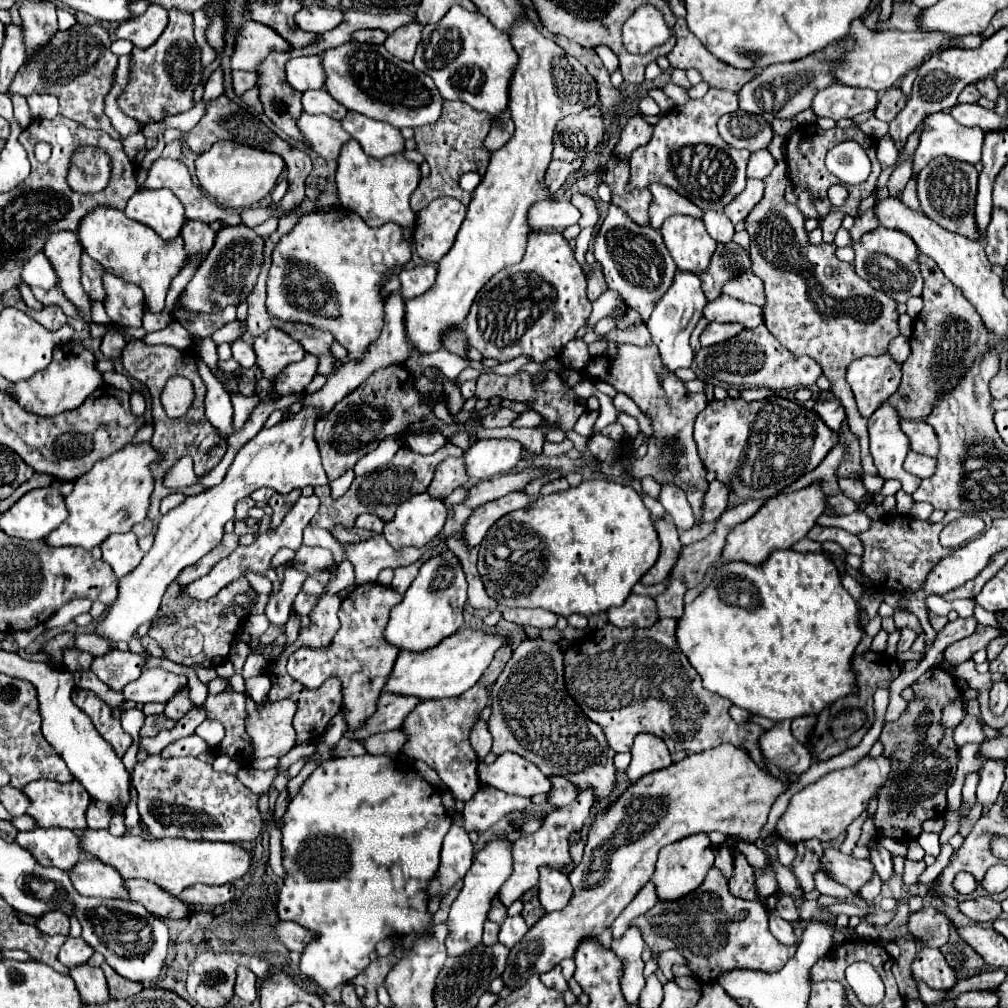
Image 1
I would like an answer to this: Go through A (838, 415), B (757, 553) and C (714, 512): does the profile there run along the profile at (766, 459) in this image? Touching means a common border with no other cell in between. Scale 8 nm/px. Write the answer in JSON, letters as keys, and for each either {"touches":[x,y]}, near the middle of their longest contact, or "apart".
{"A":{"touches":[823,421]},"B":{"touches":[773,495]},"C":{"touches":[727,488]}}

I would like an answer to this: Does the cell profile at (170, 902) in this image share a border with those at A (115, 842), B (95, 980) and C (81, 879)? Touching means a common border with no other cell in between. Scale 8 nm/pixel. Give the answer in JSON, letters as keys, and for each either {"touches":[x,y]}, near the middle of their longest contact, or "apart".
{"A":{"touches":[153,883]},"B":"apart","C":{"touches":[126,889]}}

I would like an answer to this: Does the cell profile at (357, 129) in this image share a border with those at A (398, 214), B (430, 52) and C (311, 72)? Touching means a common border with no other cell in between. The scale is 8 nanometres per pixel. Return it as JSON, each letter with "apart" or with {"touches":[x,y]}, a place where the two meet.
{"A":{"touches":[371,155]},"B":"apart","C":"apart"}

